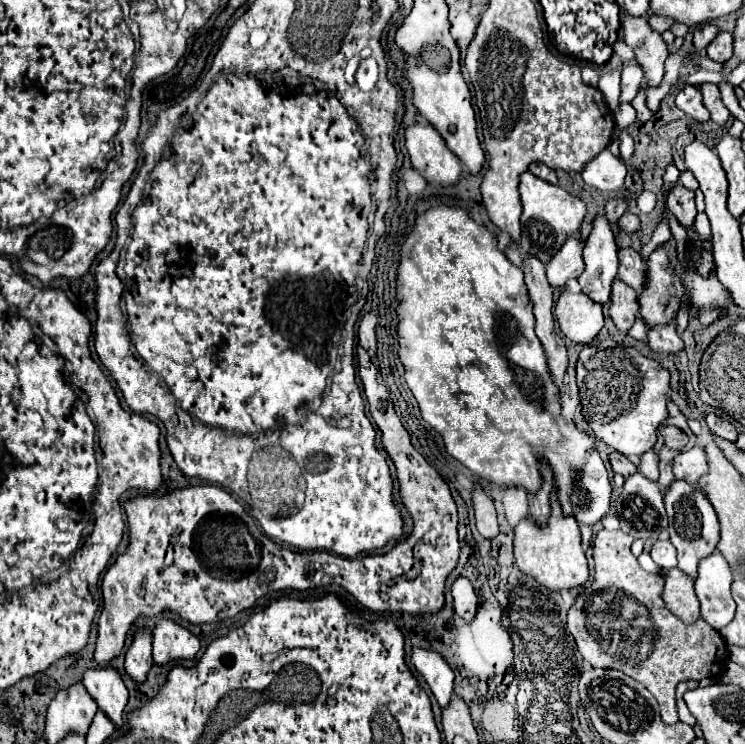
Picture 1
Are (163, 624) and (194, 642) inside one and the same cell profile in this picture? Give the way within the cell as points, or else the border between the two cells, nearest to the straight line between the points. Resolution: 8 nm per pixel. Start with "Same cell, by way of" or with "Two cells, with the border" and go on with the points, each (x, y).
Same cell, by way of (182, 634), (187, 645)

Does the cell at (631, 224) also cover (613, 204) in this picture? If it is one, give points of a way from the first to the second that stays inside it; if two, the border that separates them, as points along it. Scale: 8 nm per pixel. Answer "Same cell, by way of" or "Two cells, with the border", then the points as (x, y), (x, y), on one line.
Two cells, with the border (619, 232), (619, 218), (628, 210)

